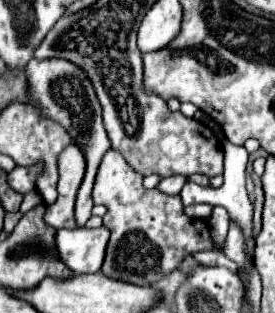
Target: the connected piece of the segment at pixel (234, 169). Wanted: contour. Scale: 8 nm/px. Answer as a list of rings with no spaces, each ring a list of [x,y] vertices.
[[[223,140],[223,152],[225,152],[225,182],[221,188],[207,188],[207,186],[199,186],[193,182],[187,182],[185,188],[181,190],[181,200],[185,206],[191,204],[199,204],[199,202],[207,202],[213,206],[223,206],[229,212],[229,220],[233,224],[237,224],[243,230],[243,238],[245,238],[245,246],[247,246],[247,254],[249,258],[253,258],[253,250],[255,250],[255,234],[253,234],[253,204],[247,196],[245,190],[245,168],[247,168],[247,160],[249,160],[249,152],[245,146],[237,146],[231,144],[229,140]]]

